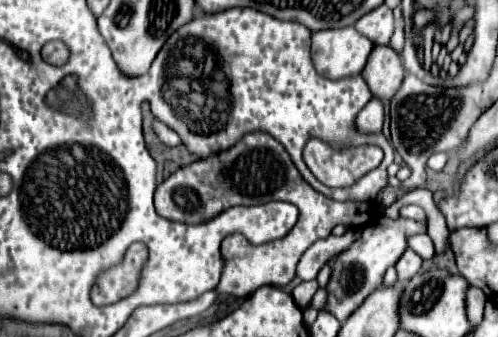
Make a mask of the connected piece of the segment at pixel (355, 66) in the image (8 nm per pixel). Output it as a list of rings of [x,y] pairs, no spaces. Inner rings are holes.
[[[346,26],[338,30],[322,30],[312,34],[312,62],[316,66],[316,72],[330,80],[340,80],[346,76],[360,74],[366,66],[372,48],[374,44],[366,36],[362,36],[354,26]]]

